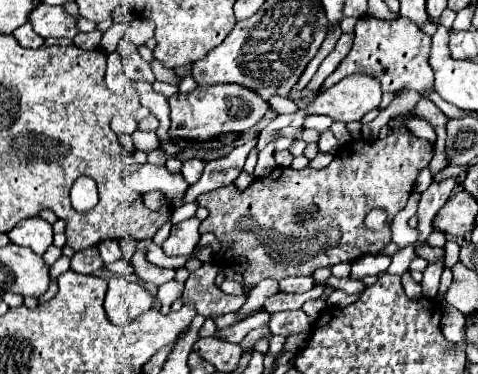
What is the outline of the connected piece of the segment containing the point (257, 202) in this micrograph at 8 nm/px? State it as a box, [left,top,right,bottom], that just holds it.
[198,110,434,288]

